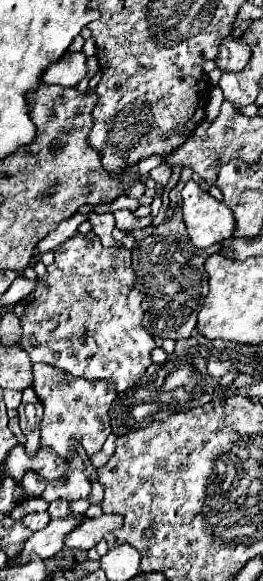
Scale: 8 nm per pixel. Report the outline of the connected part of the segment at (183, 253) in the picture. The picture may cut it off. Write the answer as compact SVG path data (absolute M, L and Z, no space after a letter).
M185 169L177 185L169 193L171 209L175 213L159 227L141 229L143 235L135 237L135 245L131 249L133 271L137 275L137 285L143 293L143 309L145 309L143 325L153 337L161 339L169 337L173 341L187 339L193 335L197 313L207 295L207 275L203 263L209 255L221 251L220 244L215 244L209 249L195 249L191 245L191 239L187 237L185 225L181 225L181 211L175 207L181 203L181 189L191 179L191 175L193 171Z

